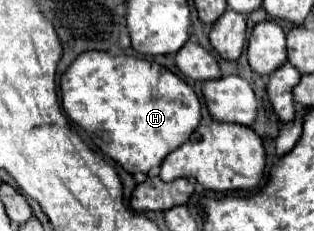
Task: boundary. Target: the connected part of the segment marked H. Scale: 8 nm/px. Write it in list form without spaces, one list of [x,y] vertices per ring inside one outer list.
[[[85,51],[61,75],[61,105],[67,117],[91,133],[98,151],[109,155],[129,173],[149,173],[175,151],[201,121],[201,103],[193,87],[167,67],[131,55],[111,55],[101,51]]]

